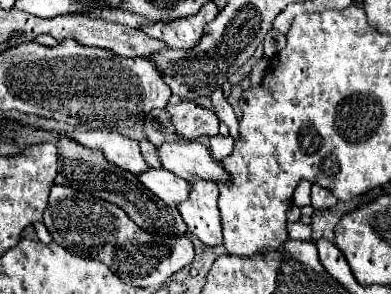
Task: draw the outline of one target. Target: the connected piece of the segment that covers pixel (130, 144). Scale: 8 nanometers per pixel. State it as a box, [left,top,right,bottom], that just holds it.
[66,131,150,175]

